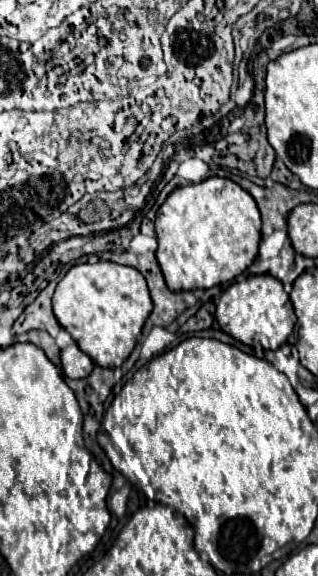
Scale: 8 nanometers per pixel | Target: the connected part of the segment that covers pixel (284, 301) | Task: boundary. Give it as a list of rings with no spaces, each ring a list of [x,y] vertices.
[[[250,275],[244,281],[230,285],[220,296],[215,318],[222,331],[238,339],[240,343],[263,350],[276,350],[286,343],[296,325],[296,315],[290,305],[290,297],[282,283],[270,275]]]

